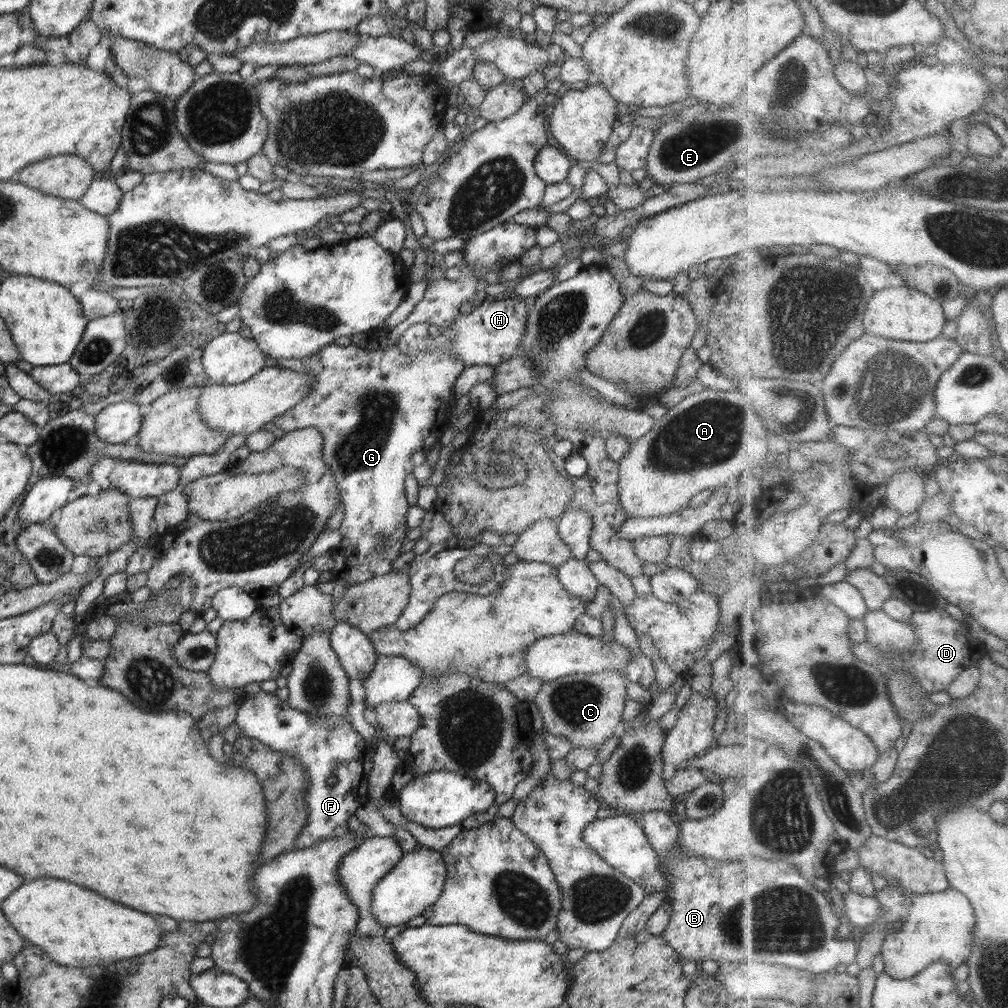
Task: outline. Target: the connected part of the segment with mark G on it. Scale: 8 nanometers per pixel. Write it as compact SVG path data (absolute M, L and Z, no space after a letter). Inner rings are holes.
M463 272L460 279L433 280L428 283L422 300L416 304L413 311L398 326L384 330L380 334L378 344L366 344L365 347L330 345L321 348L316 354L306 358L290 358L278 360L277 367L298 373L312 375L312 390L304 395L302 402L290 408L285 414L273 421L274 428L280 428L286 433L305 428L319 430L324 440L322 459L334 473L336 482L341 490L341 502L344 509L344 520L339 532L342 535L341 543L331 552L337 561L331 571L334 578L344 579L351 586L356 583L366 582L368 579L391 573L396 570L392 561L400 553L400 549L407 540L406 514L411 507L406 501L404 482L406 476L413 470L410 456L419 451L430 452L441 439L443 434L452 426L454 420L453 401L455 392L453 387L460 374L464 371L465 364L456 361L451 354L441 350L427 350L415 357L404 354L398 350L397 342L402 333L413 324L429 322L430 324L447 329L451 322L460 315L460 304L471 302L475 305L484 296L483 277L478 273ZM387 540L387 550L378 551L379 542Z

